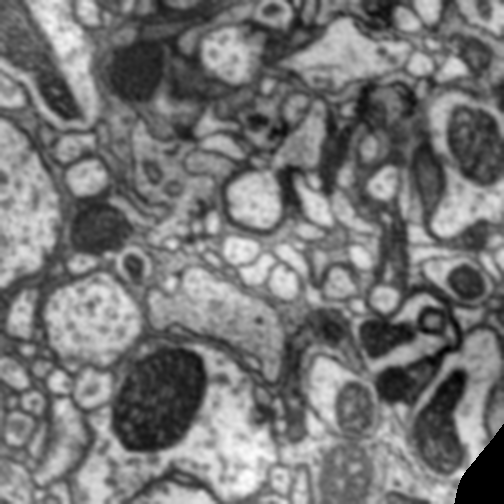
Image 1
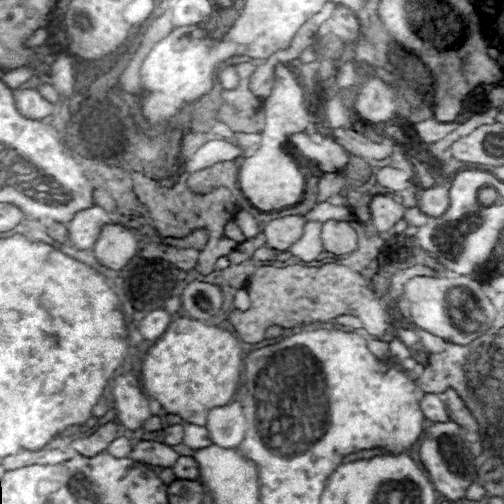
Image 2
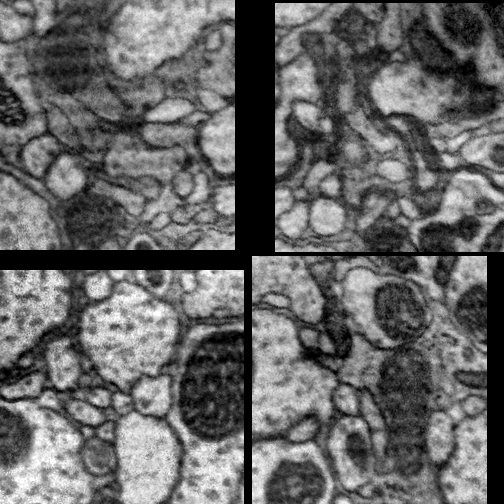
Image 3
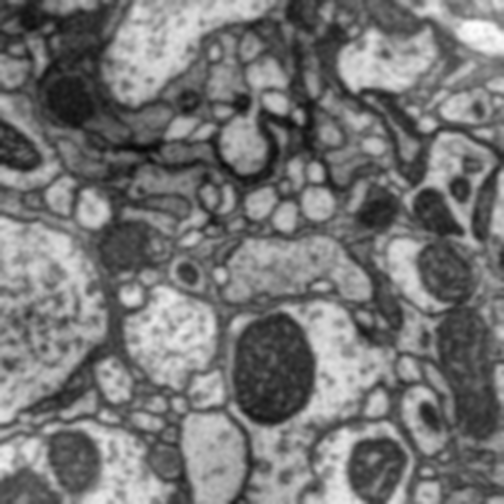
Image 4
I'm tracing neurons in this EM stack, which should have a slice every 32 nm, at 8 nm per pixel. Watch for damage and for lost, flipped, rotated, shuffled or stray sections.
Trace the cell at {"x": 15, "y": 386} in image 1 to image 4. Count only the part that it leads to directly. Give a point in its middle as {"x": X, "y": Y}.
{"x": 144, "y": 421}

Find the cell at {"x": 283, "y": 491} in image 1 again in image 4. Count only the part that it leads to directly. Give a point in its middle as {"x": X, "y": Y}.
{"x": 408, "y": 367}

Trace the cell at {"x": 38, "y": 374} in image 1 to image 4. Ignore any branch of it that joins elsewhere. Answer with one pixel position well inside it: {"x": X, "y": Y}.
{"x": 155, "y": 404}

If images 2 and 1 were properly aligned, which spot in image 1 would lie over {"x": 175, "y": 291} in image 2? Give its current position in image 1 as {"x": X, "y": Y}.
{"x": 115, "y": 245}

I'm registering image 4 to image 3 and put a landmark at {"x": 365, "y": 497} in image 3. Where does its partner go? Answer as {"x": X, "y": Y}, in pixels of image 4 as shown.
{"x": 448, "y": 463}

